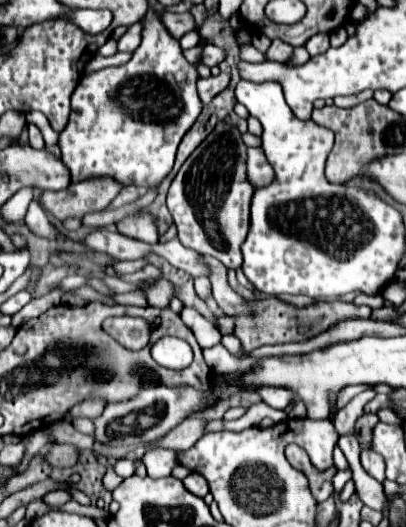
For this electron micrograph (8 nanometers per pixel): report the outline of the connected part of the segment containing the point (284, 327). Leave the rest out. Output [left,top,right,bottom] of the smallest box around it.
[202,256,370,350]

